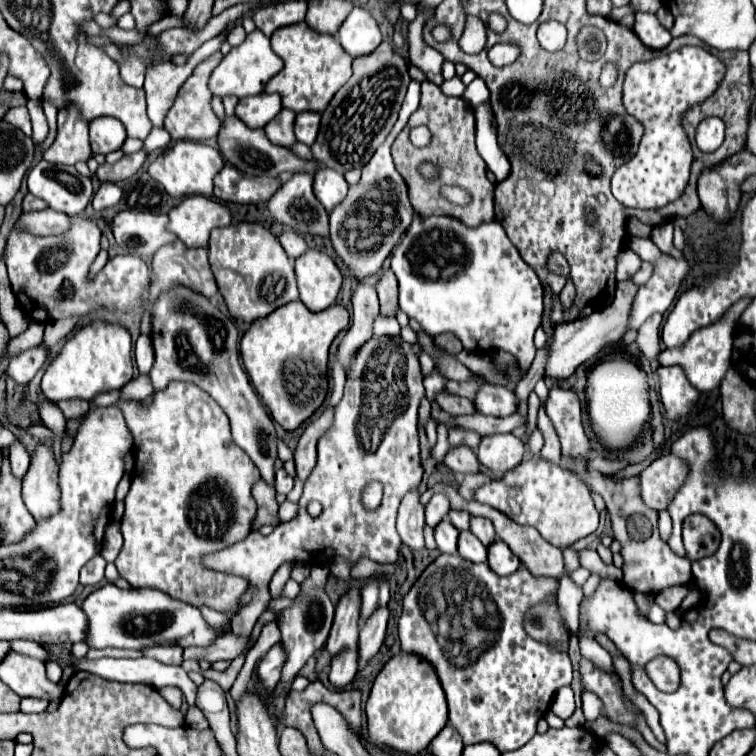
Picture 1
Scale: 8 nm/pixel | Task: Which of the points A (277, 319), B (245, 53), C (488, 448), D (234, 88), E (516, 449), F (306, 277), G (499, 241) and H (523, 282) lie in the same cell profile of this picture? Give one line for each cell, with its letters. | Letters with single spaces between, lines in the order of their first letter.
A
B D
C E
F
G H

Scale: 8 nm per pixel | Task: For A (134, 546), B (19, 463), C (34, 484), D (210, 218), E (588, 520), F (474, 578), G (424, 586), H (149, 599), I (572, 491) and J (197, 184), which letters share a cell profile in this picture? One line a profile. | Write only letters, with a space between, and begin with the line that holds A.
A
B
C
D
E I
F G
H
J

